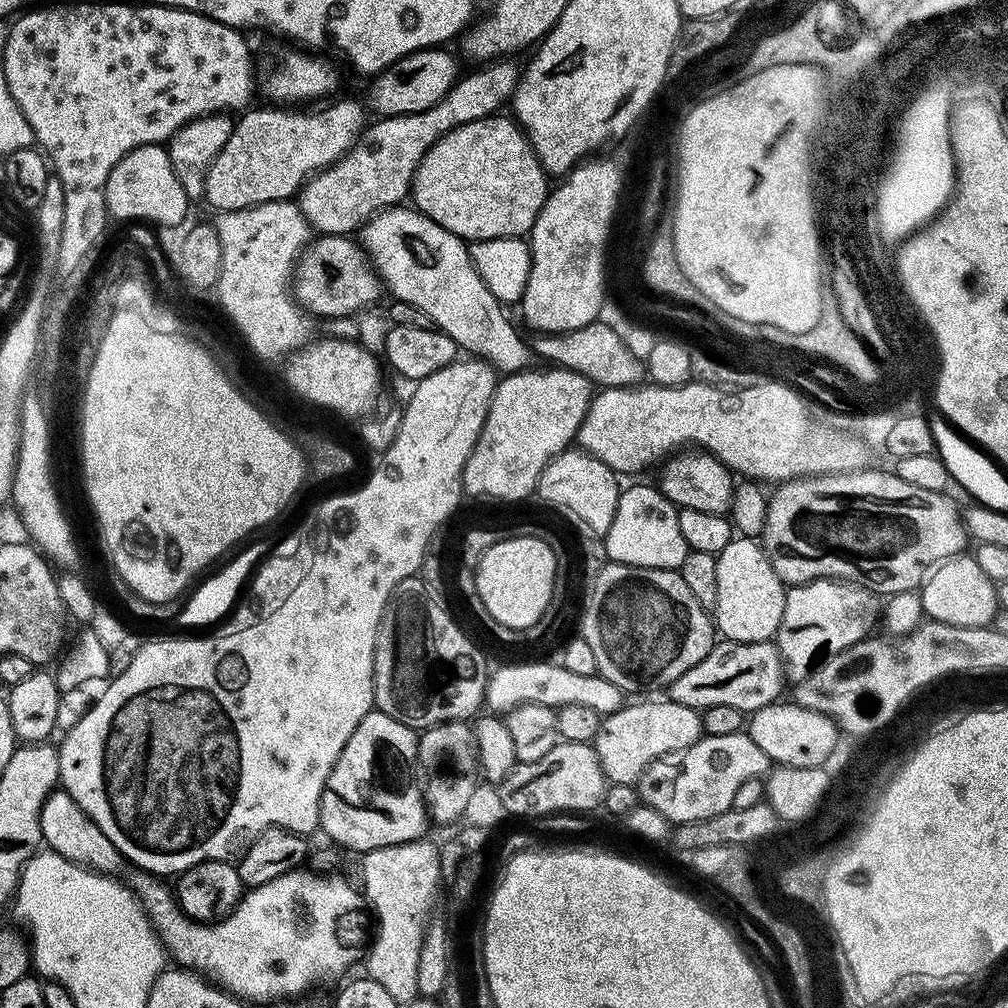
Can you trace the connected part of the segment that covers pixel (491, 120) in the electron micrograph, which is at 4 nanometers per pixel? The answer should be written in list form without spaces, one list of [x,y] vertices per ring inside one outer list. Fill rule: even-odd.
[[[493,114],[486,120],[475,120],[474,122],[466,122],[466,126],[458,126],[454,130],[447,132],[438,142],[434,142],[434,146],[430,146],[430,150],[422,158],[422,162],[418,166],[418,170],[412,179],[412,190],[410,193],[411,203],[414,208],[424,216],[429,216],[440,227],[460,237],[465,242],[473,240],[489,240],[490,238],[502,238],[503,236],[519,236],[527,237],[531,233],[534,222],[538,218],[538,214],[542,210],[545,200],[548,199],[550,191],[549,177],[544,171],[544,167],[540,165],[540,160],[536,156],[536,152],[532,149],[532,144],[528,137],[524,135],[524,129],[520,127],[515,119],[507,120],[504,114]]]

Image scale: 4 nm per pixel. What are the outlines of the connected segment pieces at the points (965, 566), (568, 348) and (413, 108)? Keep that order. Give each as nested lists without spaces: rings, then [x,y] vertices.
[[[961,554],[944,561],[923,581],[918,595],[923,615],[929,621],[950,626],[986,628],[993,623],[998,611],[997,585],[972,554]]]
[[[599,322],[582,326],[569,332],[553,332],[551,334],[536,334],[530,340],[531,351],[548,360],[549,365],[558,368],[569,368],[592,381],[593,385],[604,388],[627,388],[641,383],[641,361],[630,352],[624,340],[614,329]]]
[[[443,47],[419,48],[409,56],[403,56],[401,60],[395,60],[389,68],[376,73],[371,77],[368,88],[368,100],[366,104],[377,113],[377,117],[405,116],[406,114],[418,114],[422,110],[430,110],[434,102],[438,102],[456,84],[458,71],[456,62],[451,54]]]

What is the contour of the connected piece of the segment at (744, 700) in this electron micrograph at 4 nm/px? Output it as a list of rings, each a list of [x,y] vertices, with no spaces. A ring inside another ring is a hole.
[[[719,639],[702,662],[695,663],[666,689],[667,699],[699,712],[714,706],[731,706],[739,712],[751,714],[775,703],[784,684],[786,669],[776,644],[769,640],[744,643]]]

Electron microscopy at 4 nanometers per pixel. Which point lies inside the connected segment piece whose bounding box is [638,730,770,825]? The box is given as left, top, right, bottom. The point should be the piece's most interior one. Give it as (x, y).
(715, 765)

